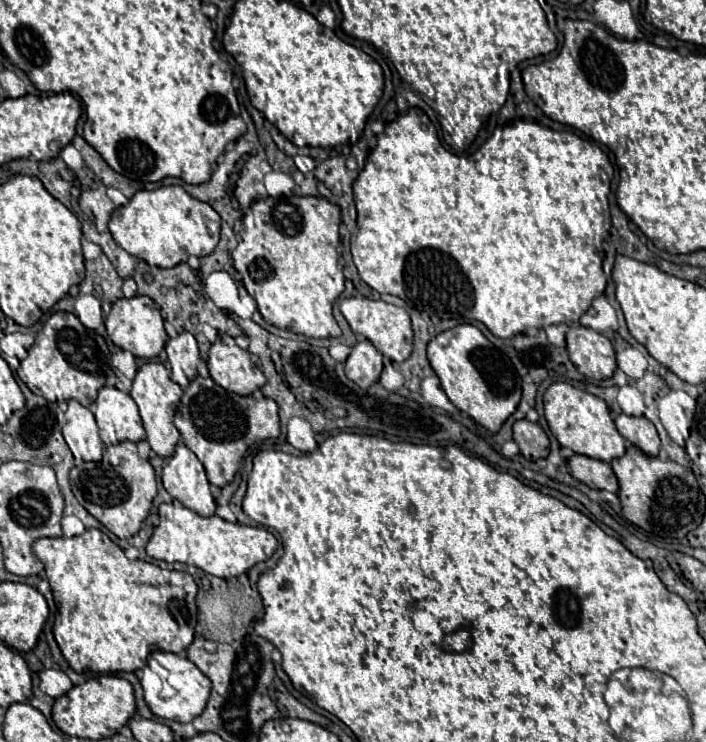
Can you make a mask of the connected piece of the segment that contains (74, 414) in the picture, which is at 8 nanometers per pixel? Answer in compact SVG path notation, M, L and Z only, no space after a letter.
M71 399L65 419L67 423L63 427L63 437L71 453L83 461L99 461L103 455L103 441L93 413L79 401Z

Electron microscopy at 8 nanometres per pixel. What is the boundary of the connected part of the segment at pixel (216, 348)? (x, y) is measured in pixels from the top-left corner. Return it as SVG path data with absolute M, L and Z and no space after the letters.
M221 333L211 345L207 367L217 385L237 395L251 395L267 383L261 369L251 361L249 351L237 347L235 339L227 333Z

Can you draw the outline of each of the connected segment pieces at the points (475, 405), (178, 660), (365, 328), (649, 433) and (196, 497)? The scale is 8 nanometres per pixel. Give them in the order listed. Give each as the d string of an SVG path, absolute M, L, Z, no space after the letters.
M463 323L439 333L427 347L427 357L441 379L441 387L449 401L469 413L479 425L497 433L507 417L517 409L521 399L521 379L511 361L499 351L475 325Z
M155 651L155 653L151 653L151 659L155 659L167 673L167 677L161 677L149 665L143 667L141 685L143 685L143 691L145 691L145 701L147 701L149 709L153 711L153 715L163 717L163 719L181 721L181 723L189 723L191 719L201 715L205 705L207 705L209 693L211 693L209 677L203 675L201 669L195 663L191 663L187 657L181 657L181 655L175 655L175 653Z
M353 295L353 297L347 297L341 301L341 313L347 319L347 323L355 335L367 337L375 345L375 349L381 351L391 361L401 363L411 355L413 329L411 329L409 313L403 307L389 305L385 301L373 301L373 299L367 299L363 295Z
M619 415L615 419L615 425L617 425L617 431L627 439L631 441L635 447L639 447L643 453L651 455L651 457L657 457L659 453L659 435L657 435L657 429L655 425L645 419L645 417L629 417L629 415Z
M181 441L175 447L175 455L163 467L165 491L181 501L187 509L209 517L215 513L215 499L207 481L201 461Z

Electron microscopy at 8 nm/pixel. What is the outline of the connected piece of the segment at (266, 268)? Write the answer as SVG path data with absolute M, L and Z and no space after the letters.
M267 197L252 203L242 218L241 243L231 251L233 267L241 275L247 293L257 301L263 319L279 329L295 331L307 337L341 337L333 317L333 303L343 291L343 257L339 255L339 207L321 197Z

